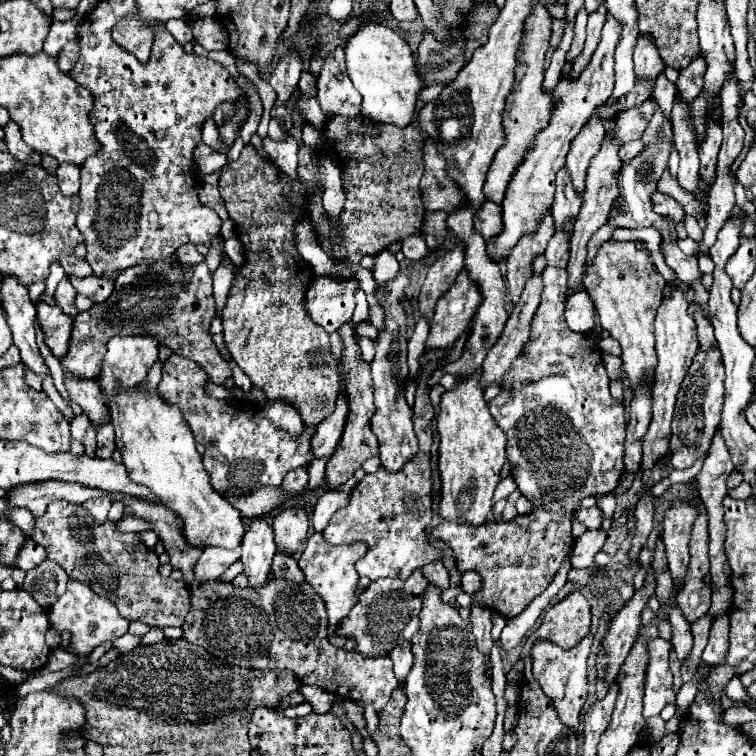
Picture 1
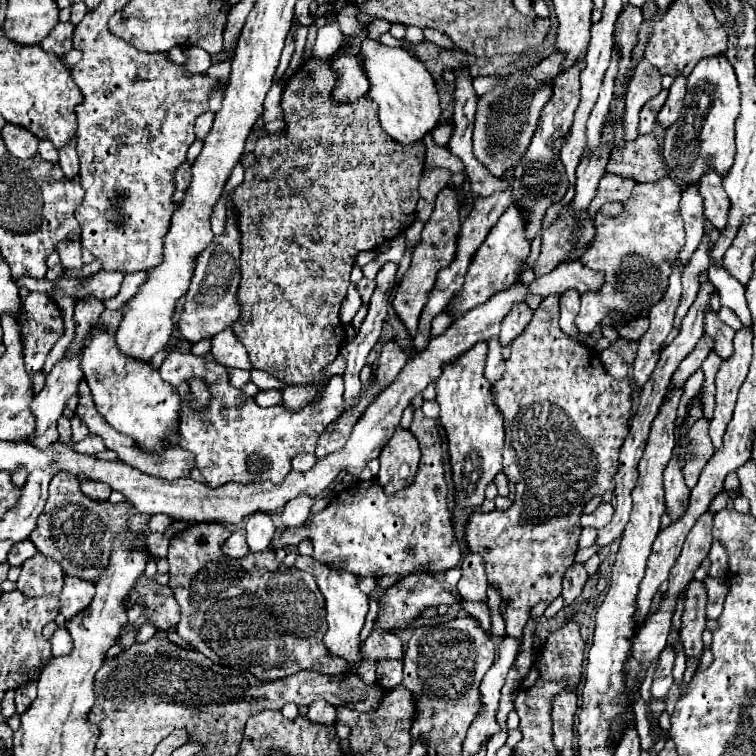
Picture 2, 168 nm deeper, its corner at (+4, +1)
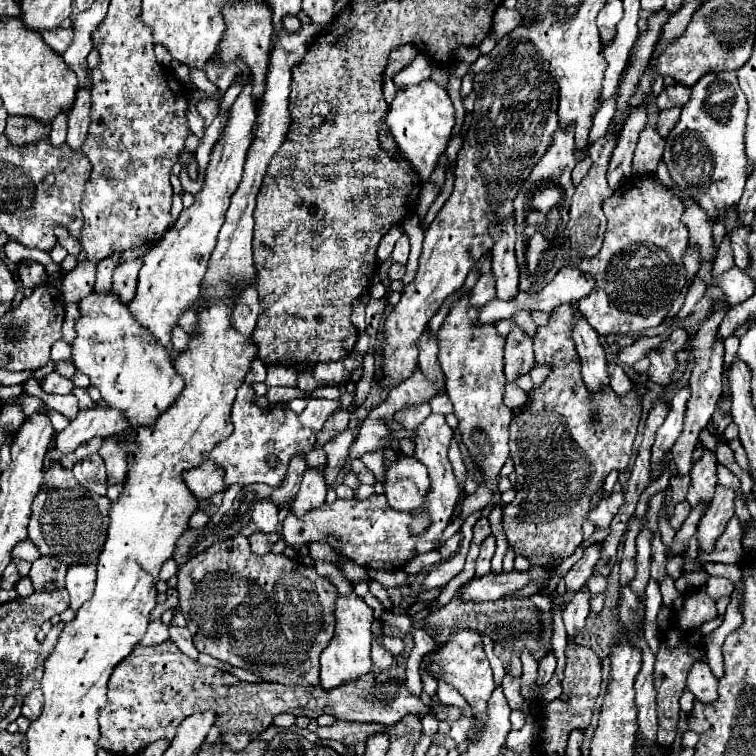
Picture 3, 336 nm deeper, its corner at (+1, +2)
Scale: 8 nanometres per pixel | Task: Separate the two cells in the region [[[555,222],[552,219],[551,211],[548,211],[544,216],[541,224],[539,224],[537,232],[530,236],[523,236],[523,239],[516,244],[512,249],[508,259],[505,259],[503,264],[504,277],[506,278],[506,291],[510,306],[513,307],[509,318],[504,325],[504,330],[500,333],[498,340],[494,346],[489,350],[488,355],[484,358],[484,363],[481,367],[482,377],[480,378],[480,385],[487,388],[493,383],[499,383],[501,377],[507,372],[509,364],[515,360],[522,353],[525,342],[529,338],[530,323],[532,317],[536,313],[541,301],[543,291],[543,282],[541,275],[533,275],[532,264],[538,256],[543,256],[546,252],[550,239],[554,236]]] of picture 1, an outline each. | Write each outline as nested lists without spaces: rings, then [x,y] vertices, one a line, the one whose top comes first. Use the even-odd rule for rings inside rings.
[[[548,211],[539,224],[537,232],[530,236],[523,236],[523,239],[516,244],[508,255],[508,259],[505,259],[503,272],[506,278],[506,291],[510,306],[516,307],[517,301],[520,301],[524,285],[533,275],[532,264],[535,258],[545,254],[555,231],[552,213]]]
[[[532,275],[526,284],[520,296],[520,301],[517,301],[516,307],[513,307],[509,318],[504,325],[504,330],[500,333],[498,340],[494,343],[494,346],[489,350],[488,355],[484,358],[484,363],[481,367],[482,377],[480,378],[480,385],[487,388],[487,386],[493,383],[499,383],[501,377],[507,372],[509,364],[515,360],[522,353],[525,342],[529,338],[530,323],[532,317],[536,313],[541,301],[541,295],[543,291],[543,282],[541,275]]]

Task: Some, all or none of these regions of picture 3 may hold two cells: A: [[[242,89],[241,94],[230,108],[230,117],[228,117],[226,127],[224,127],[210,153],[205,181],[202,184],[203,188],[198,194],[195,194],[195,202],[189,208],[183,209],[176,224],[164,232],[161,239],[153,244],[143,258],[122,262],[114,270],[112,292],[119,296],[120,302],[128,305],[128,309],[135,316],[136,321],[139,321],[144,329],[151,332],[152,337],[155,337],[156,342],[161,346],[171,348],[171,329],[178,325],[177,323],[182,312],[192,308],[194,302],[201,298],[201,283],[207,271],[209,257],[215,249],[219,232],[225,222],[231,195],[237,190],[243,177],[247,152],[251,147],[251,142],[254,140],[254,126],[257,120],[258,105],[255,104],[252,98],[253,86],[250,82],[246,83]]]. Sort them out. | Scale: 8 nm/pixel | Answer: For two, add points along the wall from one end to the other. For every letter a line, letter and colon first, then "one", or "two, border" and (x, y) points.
A: two, border (142, 258), (134, 296), (127, 304)

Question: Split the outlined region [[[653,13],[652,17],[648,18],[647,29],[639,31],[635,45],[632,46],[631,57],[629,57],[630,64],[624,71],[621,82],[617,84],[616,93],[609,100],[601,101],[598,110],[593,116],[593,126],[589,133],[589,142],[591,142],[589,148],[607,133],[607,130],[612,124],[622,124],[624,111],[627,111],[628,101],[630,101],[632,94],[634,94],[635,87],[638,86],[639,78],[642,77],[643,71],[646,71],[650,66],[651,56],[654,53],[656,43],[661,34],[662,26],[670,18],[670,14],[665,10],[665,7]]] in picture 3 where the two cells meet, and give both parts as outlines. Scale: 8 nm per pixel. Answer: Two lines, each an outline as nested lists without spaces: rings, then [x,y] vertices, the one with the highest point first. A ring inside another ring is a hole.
[[[662,7],[662,10],[653,12],[652,17],[648,18],[647,29],[639,31],[635,45],[632,46],[631,57],[629,57],[629,66],[624,71],[621,79],[621,90],[617,98],[616,113],[613,124],[622,124],[624,111],[627,111],[628,101],[638,86],[639,78],[643,71],[650,66],[651,56],[654,53],[656,43],[663,24],[670,18],[670,14]]]
[[[621,82],[617,84],[616,93],[613,94],[612,98],[600,102],[600,106],[593,116],[593,126],[589,133],[589,142],[591,142],[589,148],[597,142],[599,138],[602,138],[607,133],[609,127],[612,126],[620,90]]]

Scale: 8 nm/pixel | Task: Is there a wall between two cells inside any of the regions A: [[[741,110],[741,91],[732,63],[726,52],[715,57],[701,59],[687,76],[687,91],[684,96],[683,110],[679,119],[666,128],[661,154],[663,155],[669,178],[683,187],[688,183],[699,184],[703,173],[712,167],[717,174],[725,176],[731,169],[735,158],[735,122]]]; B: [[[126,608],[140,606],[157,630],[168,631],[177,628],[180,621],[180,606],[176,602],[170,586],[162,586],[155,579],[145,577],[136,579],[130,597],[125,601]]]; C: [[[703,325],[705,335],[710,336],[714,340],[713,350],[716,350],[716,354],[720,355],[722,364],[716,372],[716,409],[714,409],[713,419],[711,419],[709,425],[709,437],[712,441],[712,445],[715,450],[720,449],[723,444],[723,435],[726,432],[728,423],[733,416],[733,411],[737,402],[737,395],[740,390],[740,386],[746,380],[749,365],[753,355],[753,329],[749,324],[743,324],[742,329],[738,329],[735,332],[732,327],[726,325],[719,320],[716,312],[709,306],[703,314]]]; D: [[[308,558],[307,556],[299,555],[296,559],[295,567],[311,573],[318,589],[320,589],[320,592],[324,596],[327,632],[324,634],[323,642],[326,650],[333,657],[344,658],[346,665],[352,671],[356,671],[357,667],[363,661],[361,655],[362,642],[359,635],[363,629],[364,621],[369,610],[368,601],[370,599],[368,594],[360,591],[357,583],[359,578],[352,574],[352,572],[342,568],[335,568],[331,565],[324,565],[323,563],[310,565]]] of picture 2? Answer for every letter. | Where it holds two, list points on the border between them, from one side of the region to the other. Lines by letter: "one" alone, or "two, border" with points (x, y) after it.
A: one
B: one
C: two, border (735, 332), (732, 339), (732, 352), (722, 360)
D: one

